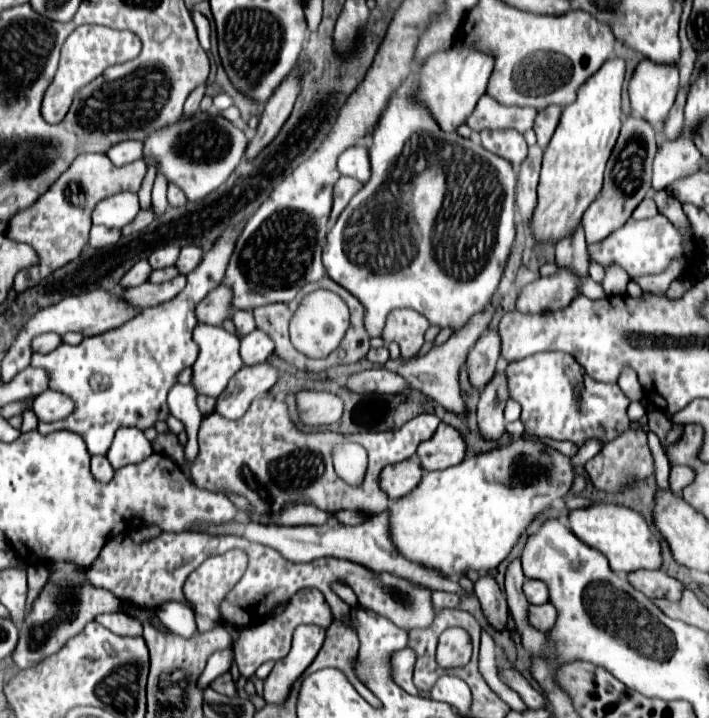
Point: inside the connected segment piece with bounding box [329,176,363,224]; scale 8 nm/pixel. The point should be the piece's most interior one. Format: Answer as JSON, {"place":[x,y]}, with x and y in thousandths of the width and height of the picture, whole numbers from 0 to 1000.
{"place":[488,262]}

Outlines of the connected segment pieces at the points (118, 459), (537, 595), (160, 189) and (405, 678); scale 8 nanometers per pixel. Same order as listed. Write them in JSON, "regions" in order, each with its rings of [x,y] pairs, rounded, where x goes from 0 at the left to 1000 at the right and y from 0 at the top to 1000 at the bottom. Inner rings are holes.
{"regions":[[[[168,596],[162,602],[162,610],[159,610],[159,618],[151,630],[151,638],[154,638],[157,649],[165,655],[179,646],[193,646],[213,632],[216,632],[213,616],[205,610],[205,604],[199,599]]],[[[740,808],[738,827],[749,841],[769,841],[774,836],[772,816],[766,811],[760,811],[760,808]]],[[[221,242],[219,248],[219,259],[216,259],[216,287],[224,298],[230,298],[236,292],[236,251],[230,242]]],[[[580,903],[560,905],[551,911],[551,944],[574,967],[588,967],[588,958],[583,953],[583,928],[585,928],[585,914]]]]}

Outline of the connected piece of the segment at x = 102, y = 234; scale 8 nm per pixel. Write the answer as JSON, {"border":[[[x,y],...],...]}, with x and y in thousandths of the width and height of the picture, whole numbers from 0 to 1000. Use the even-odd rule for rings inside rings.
{"border":[[[131,315],[128,318],[128,331],[126,331],[126,343],[131,345],[145,345],[145,343],[157,343],[171,331],[171,320],[159,320],[151,315]]]}

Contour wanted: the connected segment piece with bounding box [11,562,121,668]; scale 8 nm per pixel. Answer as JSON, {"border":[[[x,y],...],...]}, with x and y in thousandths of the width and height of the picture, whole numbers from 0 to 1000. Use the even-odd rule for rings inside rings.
{"border":[[[75,783],[72,786],[72,805],[52,833],[47,850],[35,858],[27,875],[27,894],[24,903],[16,911],[16,919],[24,930],[41,930],[66,916],[69,911],[78,911],[86,905],[86,900],[111,883],[123,866],[134,864],[137,855],[148,852],[165,852],[171,838],[159,833],[151,822],[137,822],[120,811],[120,805],[111,799],[109,786],[97,783]]]}

